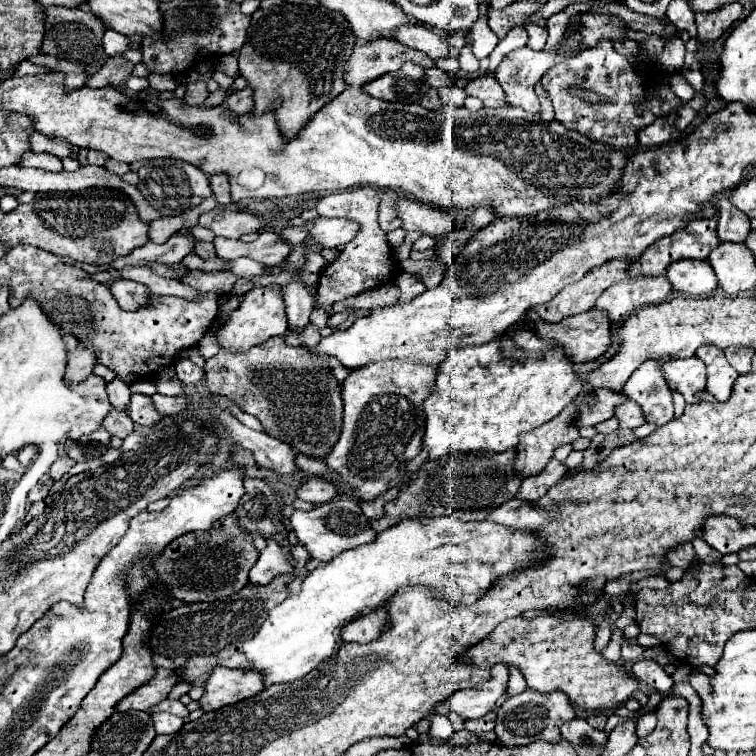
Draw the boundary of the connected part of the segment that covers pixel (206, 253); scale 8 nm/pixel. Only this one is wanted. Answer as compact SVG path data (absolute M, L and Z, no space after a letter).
M196 242L194 252L204 260L214 260L214 258L217 258L212 242Z

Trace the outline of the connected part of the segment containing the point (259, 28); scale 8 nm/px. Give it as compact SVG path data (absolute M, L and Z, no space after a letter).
M282 4L268 10L256 10L252 14L252 24L248 28L248 36L244 46L238 50L238 66L240 74L248 80L248 86L254 86L254 114L266 112L272 100L282 98L282 104L276 108L276 120L286 138L294 138L296 132L302 130L306 118L312 118L324 104L336 98L346 88L346 62L352 56L356 46L356 36L340 12L332 12L324 6L308 6L308 4Z

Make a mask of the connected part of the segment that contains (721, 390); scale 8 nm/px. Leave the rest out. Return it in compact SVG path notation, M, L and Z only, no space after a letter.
M700 346L696 356L702 358L708 366L708 384L706 390L720 402L728 400L732 394L732 386L738 378L738 372L728 364L724 350L716 346Z

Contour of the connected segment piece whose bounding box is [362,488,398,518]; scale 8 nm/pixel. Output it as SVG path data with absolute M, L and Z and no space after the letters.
M392 488L388 492L384 492L380 498L376 500L370 500L370 502L362 502L362 512L368 516L368 518L382 518L384 516L384 504L388 500L394 500L398 496L398 488Z

